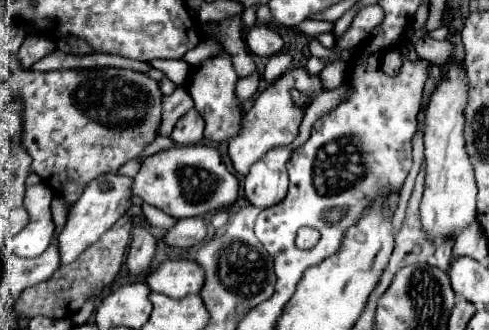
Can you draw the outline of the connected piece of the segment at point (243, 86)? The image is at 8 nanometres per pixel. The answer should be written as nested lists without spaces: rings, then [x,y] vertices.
[[[257,71],[253,75],[249,75],[249,77],[239,79],[237,87],[235,87],[235,97],[237,97],[239,105],[243,105],[247,99],[251,99],[253,93],[257,91],[257,87],[259,87],[259,73]]]

